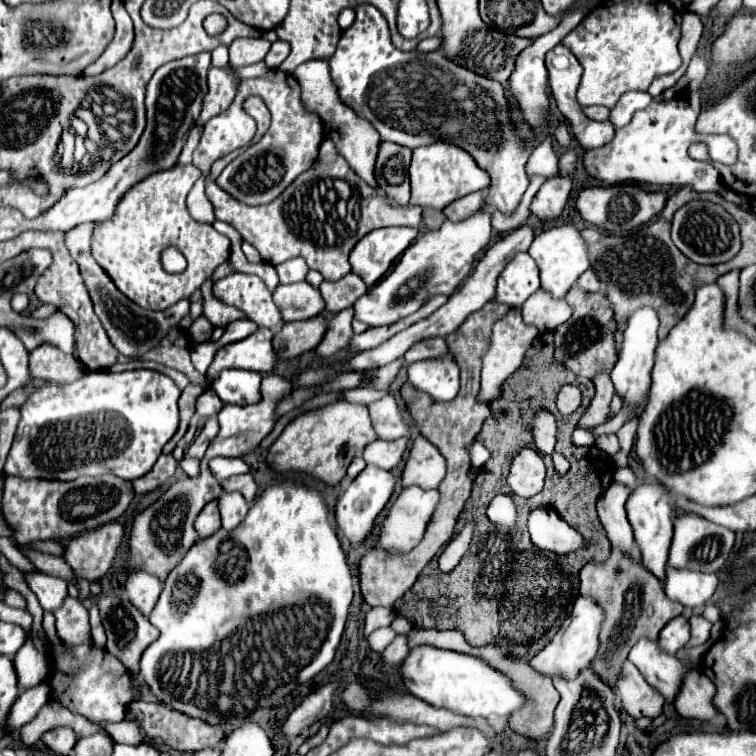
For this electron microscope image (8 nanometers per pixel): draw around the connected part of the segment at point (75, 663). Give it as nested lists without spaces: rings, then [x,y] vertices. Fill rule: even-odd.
[[[95,645],[65,647],[65,655],[53,661],[51,681],[53,681],[51,697],[59,701],[63,707],[83,715],[93,723],[123,721],[125,710],[133,701],[129,671],[123,667],[121,661],[117,661],[105,649],[99,649]]]

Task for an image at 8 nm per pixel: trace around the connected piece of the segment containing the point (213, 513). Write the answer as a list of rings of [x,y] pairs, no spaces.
[[[215,499],[207,507],[203,507],[199,517],[195,519],[195,531],[199,533],[199,539],[205,539],[205,537],[213,535],[219,527],[221,527],[221,517],[219,517],[217,499]]]

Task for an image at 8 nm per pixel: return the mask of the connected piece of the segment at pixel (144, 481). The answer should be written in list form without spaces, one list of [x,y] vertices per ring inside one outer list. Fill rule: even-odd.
[[[161,455],[157,459],[157,463],[153,465],[153,469],[145,477],[139,477],[139,479],[131,481],[135,493],[149,493],[149,491],[153,491],[161,483],[165,483],[169,477],[173,477],[175,469],[177,469],[177,461],[173,459],[173,455]]]

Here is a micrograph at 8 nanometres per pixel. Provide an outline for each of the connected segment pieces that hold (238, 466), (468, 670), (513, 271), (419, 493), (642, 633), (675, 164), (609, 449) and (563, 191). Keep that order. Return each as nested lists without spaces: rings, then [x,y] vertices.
[[[215,457],[209,461],[209,469],[213,473],[213,477],[217,481],[223,481],[223,479],[229,479],[233,475],[241,475],[241,473],[247,473],[249,467],[245,465],[243,459],[237,459],[237,457]]]
[[[429,645],[415,647],[403,661],[401,675],[407,691],[411,691],[415,697],[431,703],[433,707],[443,707],[475,719],[483,717],[489,721],[507,721],[513,711],[527,703],[525,693],[519,691],[505,673],[467,653],[443,651]]]
[[[526,252],[513,257],[497,279],[497,301],[519,307],[539,289],[539,267]]]
[[[405,487],[393,507],[389,509],[379,535],[377,535],[377,547],[389,549],[391,553],[407,553],[413,549],[421,539],[427,529],[427,523],[431,521],[435,509],[439,507],[439,489],[419,489],[419,487]]]
[[[611,549],[611,555],[603,563],[591,561],[581,569],[581,593],[593,595],[607,615],[601,629],[601,647],[597,657],[593,659],[593,669],[609,685],[613,685],[621,663],[627,659],[627,653],[635,645],[635,641],[639,637],[657,639],[665,623],[675,619],[683,611],[681,603],[667,599],[667,595],[663,593],[663,581],[649,573],[641,559],[635,559],[619,549]]]
[[[697,53],[691,57],[691,63],[685,75],[659,97],[655,97],[647,109],[637,111],[627,127],[617,129],[611,143],[599,149],[591,149],[585,153],[583,165],[587,173],[595,179],[601,179],[605,185],[613,185],[619,181],[639,181],[653,183],[659,187],[691,187],[695,191],[721,191],[723,183],[717,169],[709,161],[697,161],[689,155],[689,145],[707,143],[709,157],[723,159],[723,163],[731,165],[737,159],[737,145],[727,135],[697,135],[695,121],[701,111],[701,95],[699,83],[707,73],[707,59]]]
[[[616,434],[600,436],[600,438],[596,440],[595,446],[610,456],[617,453],[620,449]]]
[[[567,177],[559,179],[547,179],[539,193],[535,195],[531,203],[531,211],[541,219],[541,221],[551,221],[561,217],[567,199],[571,193],[571,181]]]

